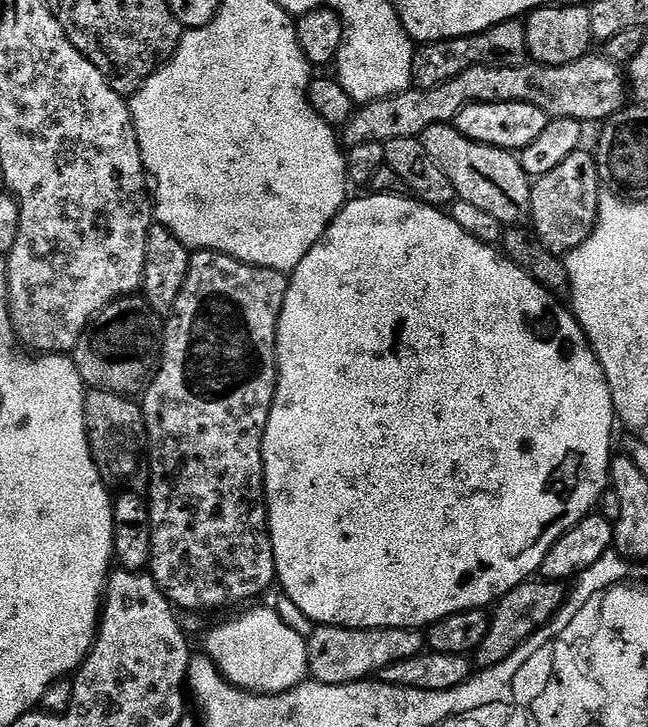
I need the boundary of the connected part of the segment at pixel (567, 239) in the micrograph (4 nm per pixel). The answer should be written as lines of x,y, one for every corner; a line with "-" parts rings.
581,150
570,154
550,174
535,177
532,185
532,214
530,228
536,237
550,250
550,254
561,258
573,252
590,234
596,225
602,185
596,169
596,158
591,151

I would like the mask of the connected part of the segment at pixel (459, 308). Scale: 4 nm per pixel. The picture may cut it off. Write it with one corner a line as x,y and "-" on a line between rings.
404,195
404,196
364,196
364,197
362,197
362,198
361,198
361,200
355,200
355,198
352,198
352,199
349,199
349,200
348,200
348,201
347,201
347,203
345,203
345,205
344,205
344,207
343,207
343,208
341,208
341,209
340,209
340,212
339,212
339,213
338,213
338,214
337,214
337,216
335,216
335,218
333,218
333,220
332,220
332,222
331,222
331,224
329,224
329,226
328,226
328,229
326,229
326,230
325,230
325,232
324,232
324,233
323,233
323,234
322,234
322,238
321,238
321,239
320,239
320,240
319,240
319,242
318,242
318,243
317,243
317,244
315,244
315,245
314,245
314,247
313,247
313,248
312,248
312,249
311,249
311,250
310,250
310,254
306,254
306,258
302,258
302,262
298,262
298,266
297,266
297,267
296,267
296,269
295,269
295,270
294,270
294,271
293,271
293,272
291,272
291,274
290,274
290,279
289,279
289,282
288,282
288,289
287,289
287,290
286,290
286,298
285,298
285,299
284,299
284,305
283,305
283,306
282,306
282,310
281,310
281,311
280,311
280,321
279,321
279,322
278,322
278,326
277,326
277,327
276,327
276,393
275,393
275,394
274,394
274,402
273,402
273,403
272,403
272,409
271,409
271,410
270,410
270,418
269,418
269,419
268,419
268,421
267,421
267,422
266,422
266,430
265,430
265,431
264,431
264,502
265,502
265,504
267,504
267,505
268,505
268,537
269,537
269,538
271,538
271,540
272,540
272,553
273,553
273,554
274,554
274,566
275,566
275,567
276,567
276,579
277,579
277,581
278,581
278,584
279,584
279,587
281,587
281,586
282,586
282,587
284,587
284,592
285,592
285,594
286,594
286,595
288,595
288,600
289,600
289,602
290,602
290,603
292,603
292,604
293,604
293,606
294,606
294,607
296,607
296,608
297,608
297,610
298,610
298,611
300,611
300,612
301,612
301,614
302,614
302,615
304,615
304,616
305,616
305,618
306,618
306,619
308,619
308,620
313,620
313,621
312,621
312,622
311,622
311,623
312,623
312,624
313,624
313,625
316,625
316,626
323,626
323,625
325,625
325,624
332,624
332,625
333,625
333,626
335,626
335,628
410,628
410,629
413,629
413,630
424,630
424,629
427,629
427,628
428,628
428,627
429,627
429,626
431,626
431,624
433,624
433,623
434,623
434,622
438,622
438,621
439,621
439,620
441,620
441,619
442,619
442,618
446,618
446,617
447,617
447,616
449,616
449,615
450,615
450,614
458,614
458,613
459,613
459,612
465,612
465,611
466,611
466,610
474,610
474,609
475,609
475,608
482,608
482,609
487,609
487,608
488,608
488,607
489,607
489,606
492,606
492,605
495,605
495,603
496,603
496,601
497,601
497,600
500,600
500,599
501,599
501,598
502,598
502,597
503,597
503,596
505,596
505,594
507,594
507,592
509,592
509,591
510,591
510,590
514,590
514,589
515,589
515,588
516,588
516,587
518,587
518,586
519,586
519,584
523,584
523,583
525,583
525,582
528,582
528,581
531,581
531,580
532,580
532,579
533,579
533,577
535,577
535,576
536,576
536,575
537,575
537,573
539,573
539,571
540,571
540,567
541,567
541,566
542,566
542,558
546,558
546,554
547,554
547,553
548,553
548,551
549,551
549,550
550,550
550,546
554,546
554,542
558,542
558,538
562,538
562,534
563,534
563,533
564,533
564,532
569,532
569,530
571,530
571,529
572,529
572,528
573,528
573,527
574,527
574,525
575,525
575,524
576,524
576,523
577,523
577,522
579,522
579,521
580,521
580,520
581,520
581,518
583,518
583,516
586,516
586,515
589,515
589,513
591,513
591,512
592,512
592,511
593,511
593,509
595,509
595,508
592,508
592,507
594,507
594,506
595,506
595,504
596,504
596,503
598,503
598,502
599,502
599,500
600,500
600,495
602,495
602,494
603,494
603,492
606,492
606,489
607,489
607,488
608,488
608,487
609,487
609,484
610,484
610,481
609,481
609,478
608,478
608,467
609,467
609,466
610,466
610,465
612,465
612,458
613,458
613,455
614,455
614,449
612,449
612,423
613,423
613,424
614,424
614,425
615,425
615,424
616,424
616,423
617,423
617,420
618,420
618,417
617,417
617,415
616,415
616,409
615,409
615,408
613,408
613,407
612,407
612,391
611,391
611,390
610,390
610,386
609,386
609,385
608,385
608,379
607,379
607,378
606,378
606,374
605,374
605,373
604,373
604,371
603,371
603,370
602,370
602,366
601,366
601,365
600,365
600,360
599,360
599,358
597,358
597,356
596,356
596,351
595,351
595,350
594,350
594,349
592,349
592,345
591,345
591,344
589,344
589,343
588,343
588,337
587,337
587,336
585,336
585,334
584,334
584,332
583,332
583,331
582,331
582,329
581,329
581,328
580,328
580,324
579,324
579,322
577,322
577,321
576,321
576,318
575,318
575,316
573,316
573,315
572,315
572,313
571,313
571,311
569,311
569,309
568,309
568,308
567,308
567,307
565,307
565,305
564,305
564,308
563,308
563,306
562,306
562,305
560,305
560,304
559,304
559,302
558,302
558,301
556,301
556,300
559,300
559,299
557,299
557,297
556,297
556,296
555,296
555,295
553,295
553,293
550,293
550,292
548,292
548,291
547,291
547,290
545,290
545,288
544,288
544,287
542,287
542,285
540,285
540,284
539,284
539,283
538,283
538,282
534,282
534,278
530,278
530,274
526,274
526,273
525,273
525,272
524,272
524,271
522,271
522,270
521,270
521,268
519,268
519,267
518,267
518,266
514,266
514,262
510,262
510,261
509,261
509,260
508,260
508,258
507,258
507,256
505,256
505,255
504,255
504,253
503,253
503,251
500,251
500,250
497,250
497,249
496,249
496,248
495,248
495,247
493,247
493,245
490,245
490,244
483,244
483,243
482,243
482,242
478,242
478,238
470,238
470,234
466,234
466,230
462,230
462,226
458,226
458,222
454,222
454,221
453,221
453,220
452,220
452,217
451,217
451,215
449,215
449,213
448,213
448,212
447,212
447,211
444,211
444,210
441,210
441,209
438,209
438,208
434,208
434,207
432,207
432,205
430,205
430,204
422,204
422,203
420,203
420,201
419,201
419,200
417,200
417,199
415,199
415,198
409,198
409,197
408,197
408,196
407,196
407,195

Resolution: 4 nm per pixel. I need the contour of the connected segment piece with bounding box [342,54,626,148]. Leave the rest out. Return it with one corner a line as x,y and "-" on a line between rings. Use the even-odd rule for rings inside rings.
589,54
566,66
549,68
535,62
517,68
474,66
442,86
430,90
411,87
397,96
357,107
342,129
342,140
348,148
353,148
366,142
384,145
394,138
418,138
430,126
452,124
466,106
486,102
524,102
536,106
549,118
603,122
625,107
624,92
626,96
626,80
621,69
600,54

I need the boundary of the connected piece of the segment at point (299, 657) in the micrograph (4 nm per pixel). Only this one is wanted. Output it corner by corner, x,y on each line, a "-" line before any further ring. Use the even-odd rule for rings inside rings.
256,608
237,620
228,620
210,629
202,652
229,684
244,692
273,696
289,692
309,679
307,649
308,641
303,631
291,628
272,608

